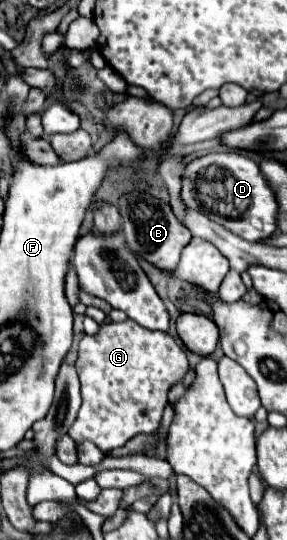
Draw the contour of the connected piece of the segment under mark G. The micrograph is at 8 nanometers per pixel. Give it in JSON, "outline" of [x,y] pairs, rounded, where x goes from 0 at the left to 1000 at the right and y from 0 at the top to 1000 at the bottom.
{"outline":[[[449,591],[352,602],[352,613],[324,624],[296,620],[275,635],[261,683],[282,702],[289,750],[240,809],[261,820],[317,817],[373,839],[429,828],[477,802],[554,794],[582,728],[652,694],[659,669],[638,643],[582,613],[526,613]]]}

